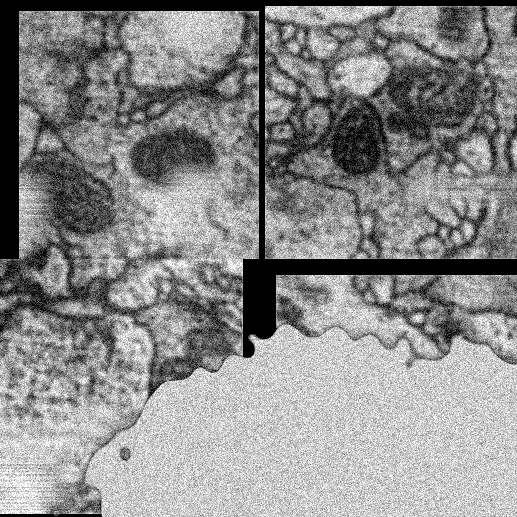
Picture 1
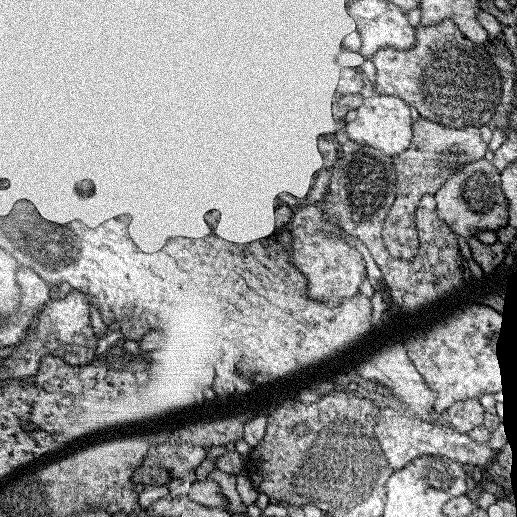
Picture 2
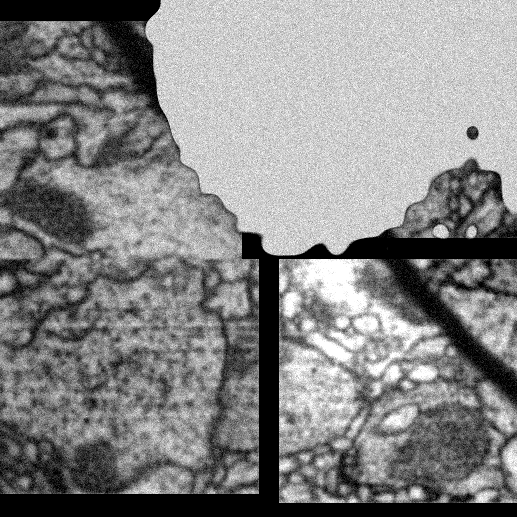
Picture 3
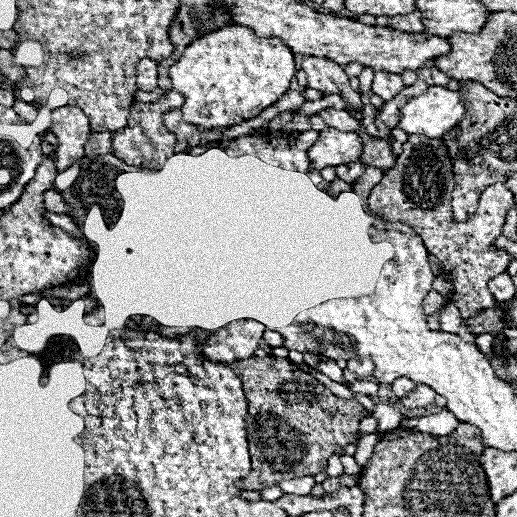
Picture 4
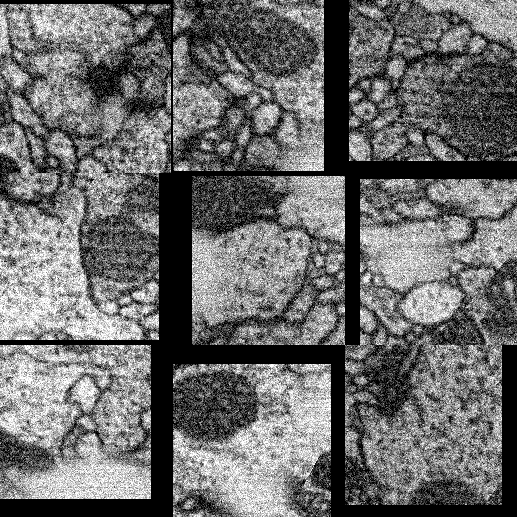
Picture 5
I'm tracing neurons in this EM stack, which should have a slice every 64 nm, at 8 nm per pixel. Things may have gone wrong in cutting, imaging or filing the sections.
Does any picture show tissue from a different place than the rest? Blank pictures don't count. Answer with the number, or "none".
none

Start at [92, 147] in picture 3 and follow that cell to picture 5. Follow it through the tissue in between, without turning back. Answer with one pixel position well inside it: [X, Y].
[68, 88]

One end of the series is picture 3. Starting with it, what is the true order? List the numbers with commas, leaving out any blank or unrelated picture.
3, 2, 4, 1, 5

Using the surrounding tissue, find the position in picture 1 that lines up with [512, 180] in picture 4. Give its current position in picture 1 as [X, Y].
[445, 143]

